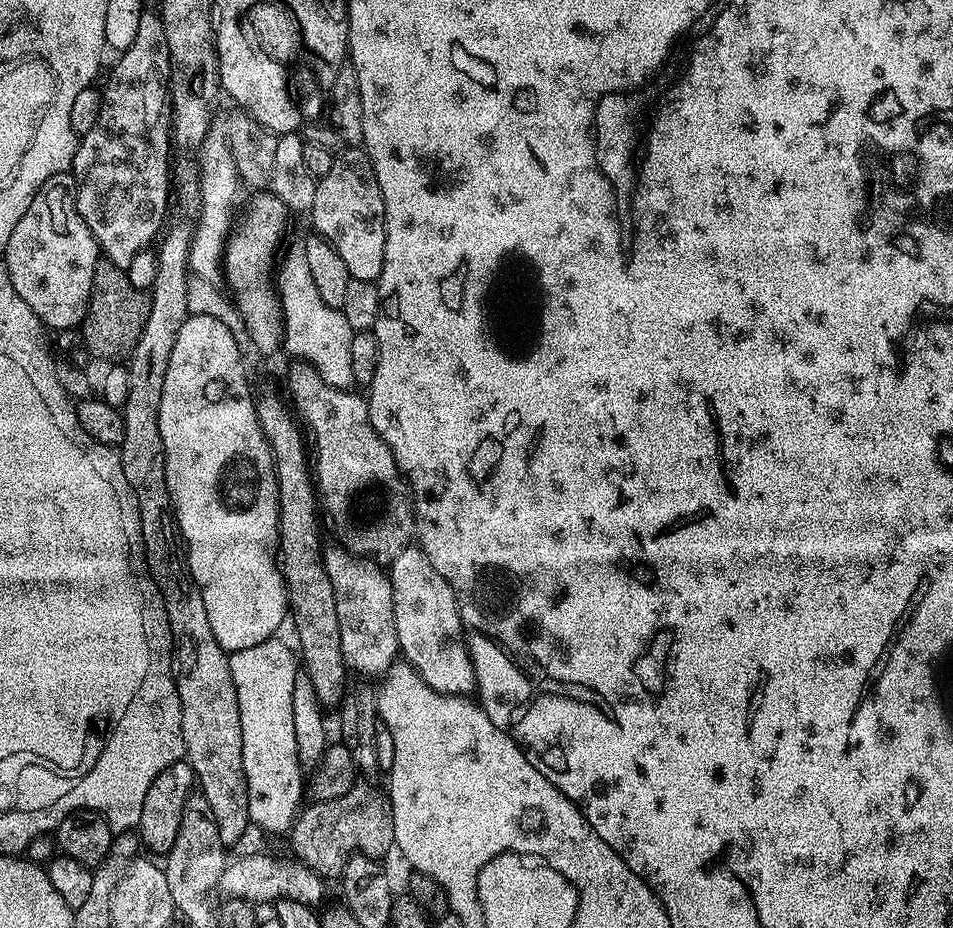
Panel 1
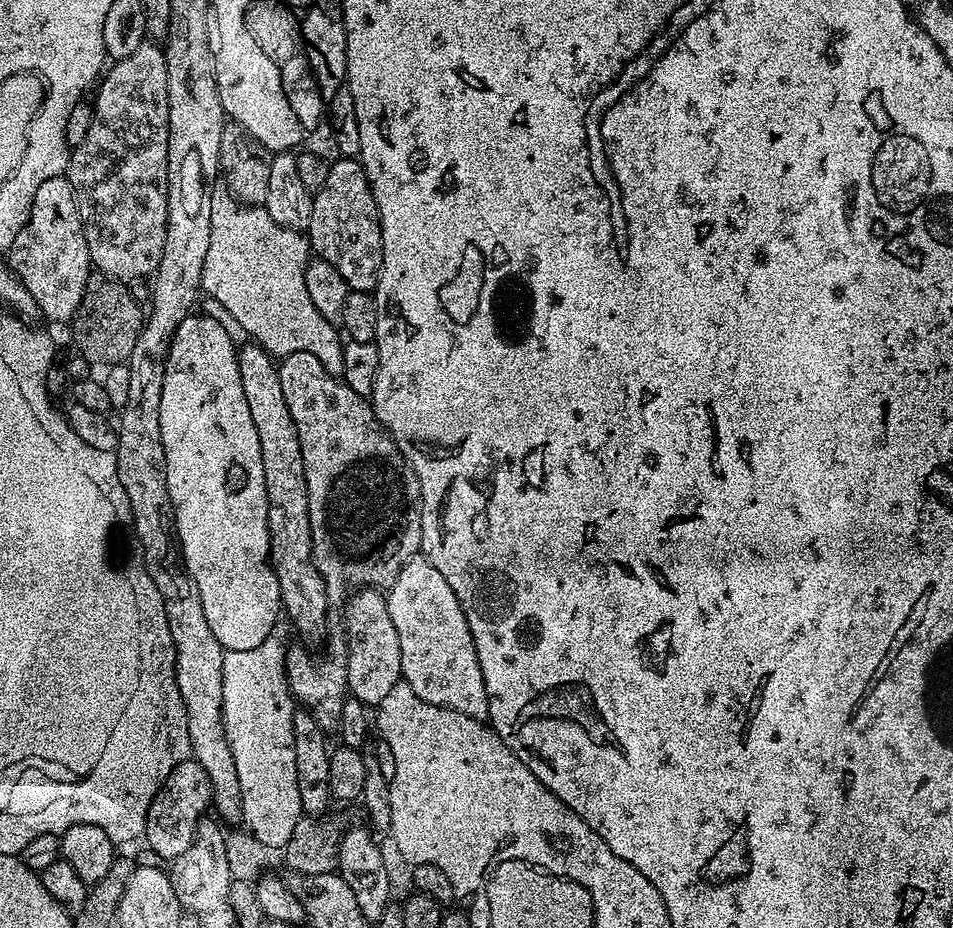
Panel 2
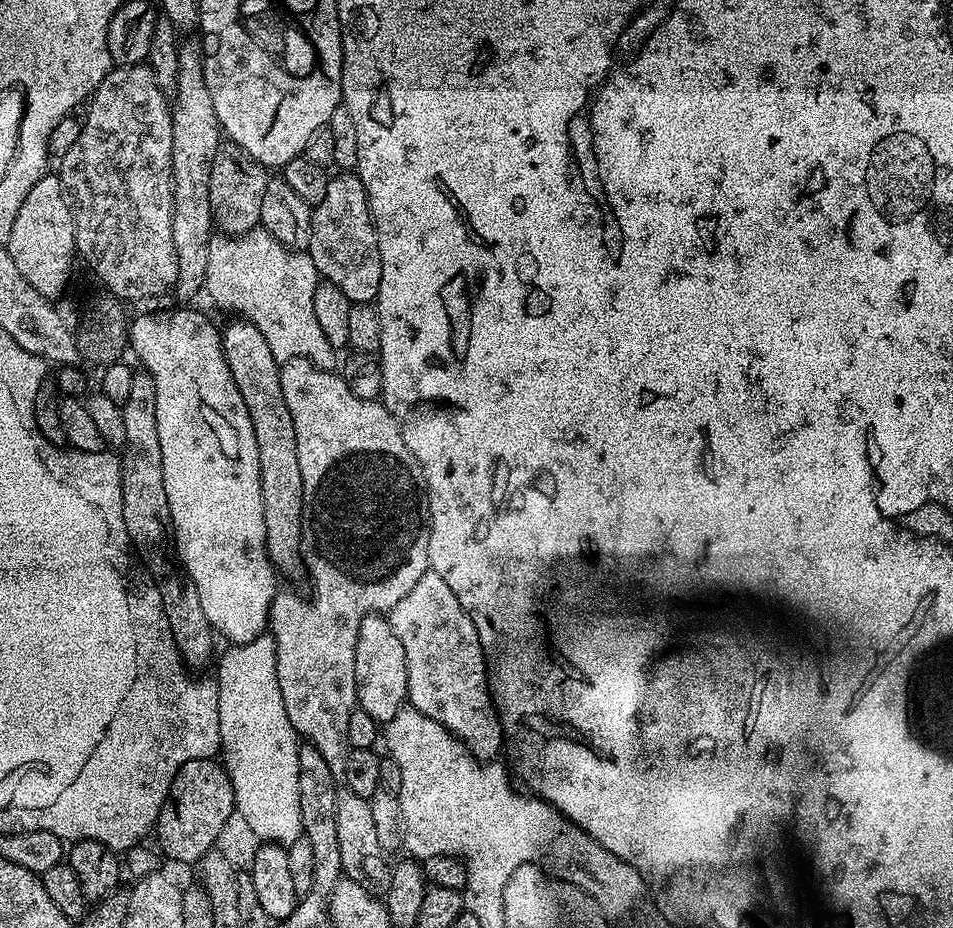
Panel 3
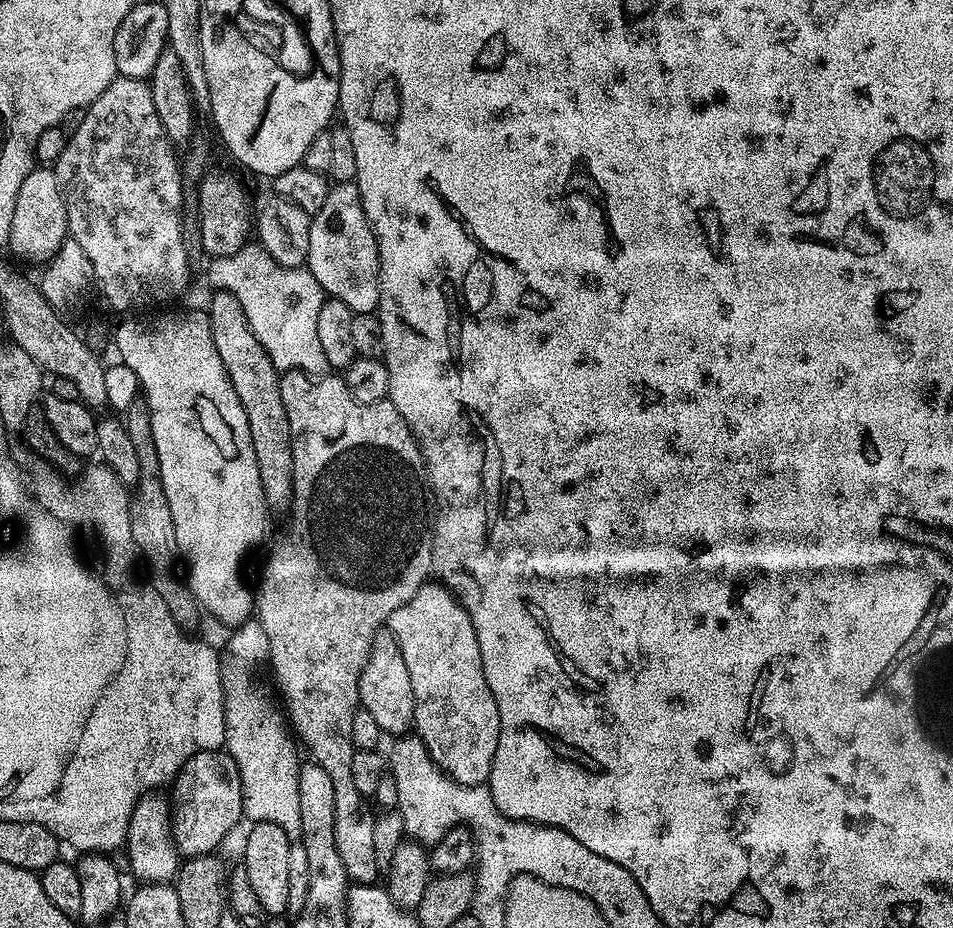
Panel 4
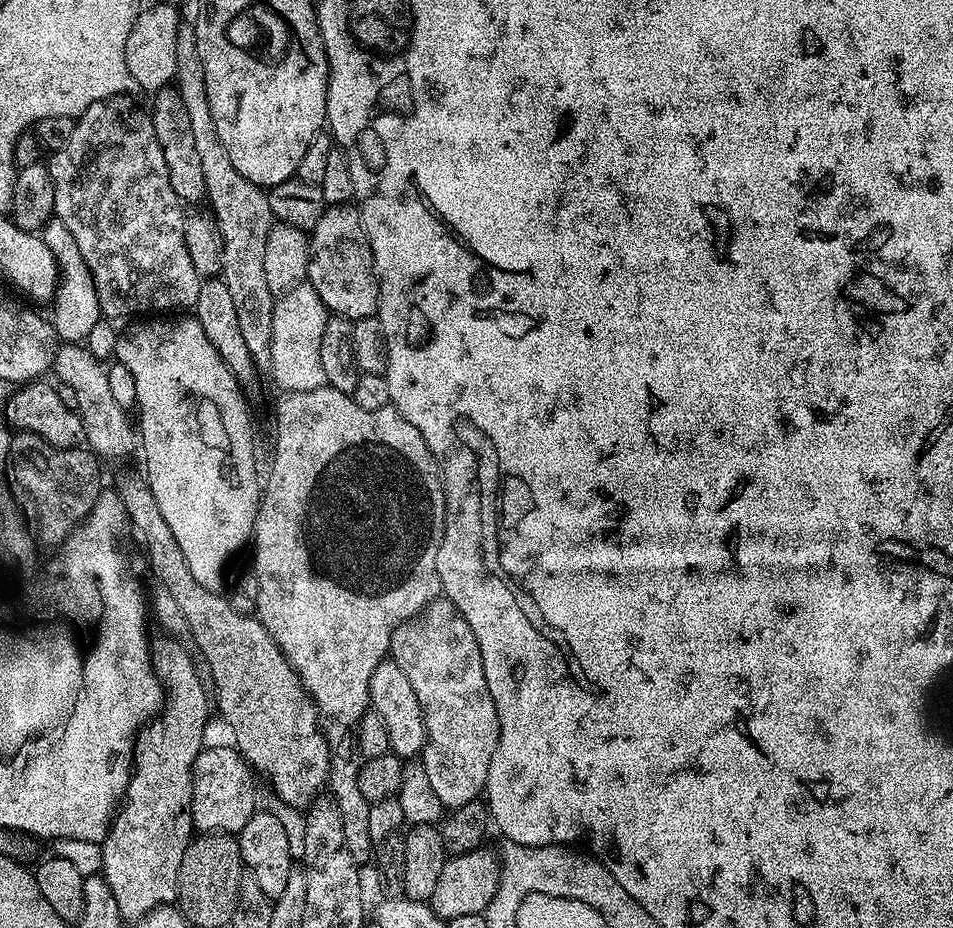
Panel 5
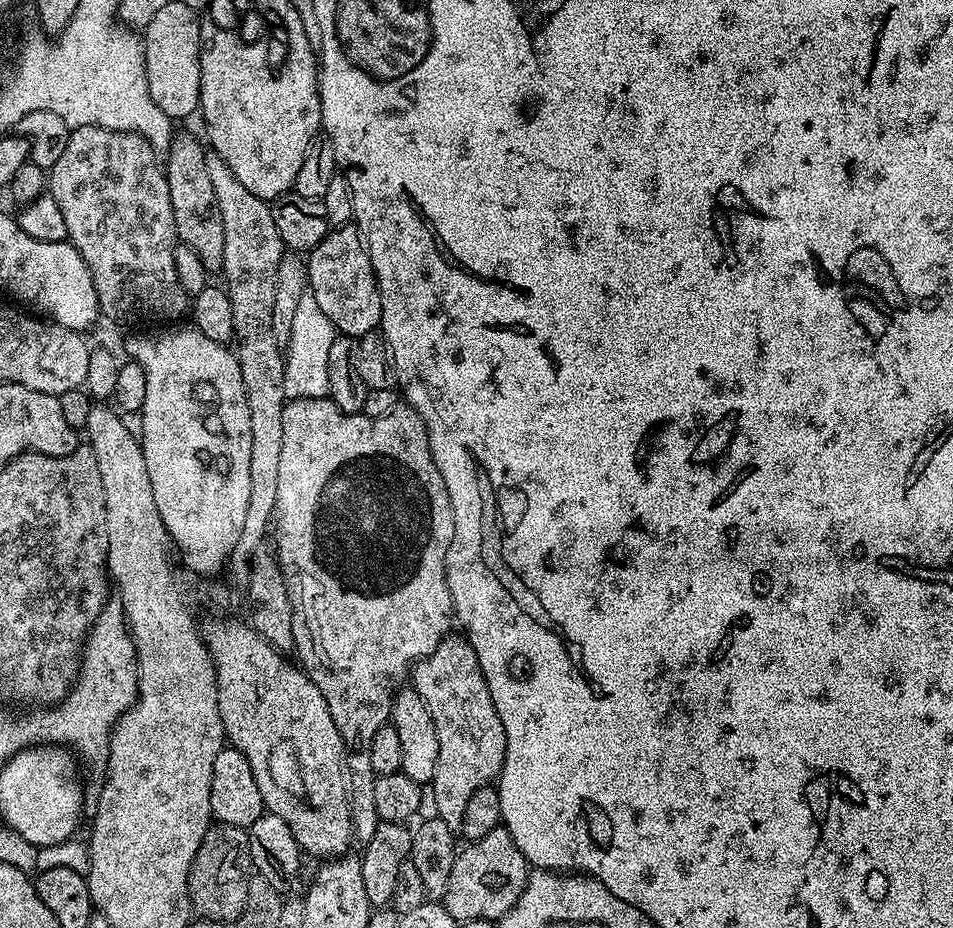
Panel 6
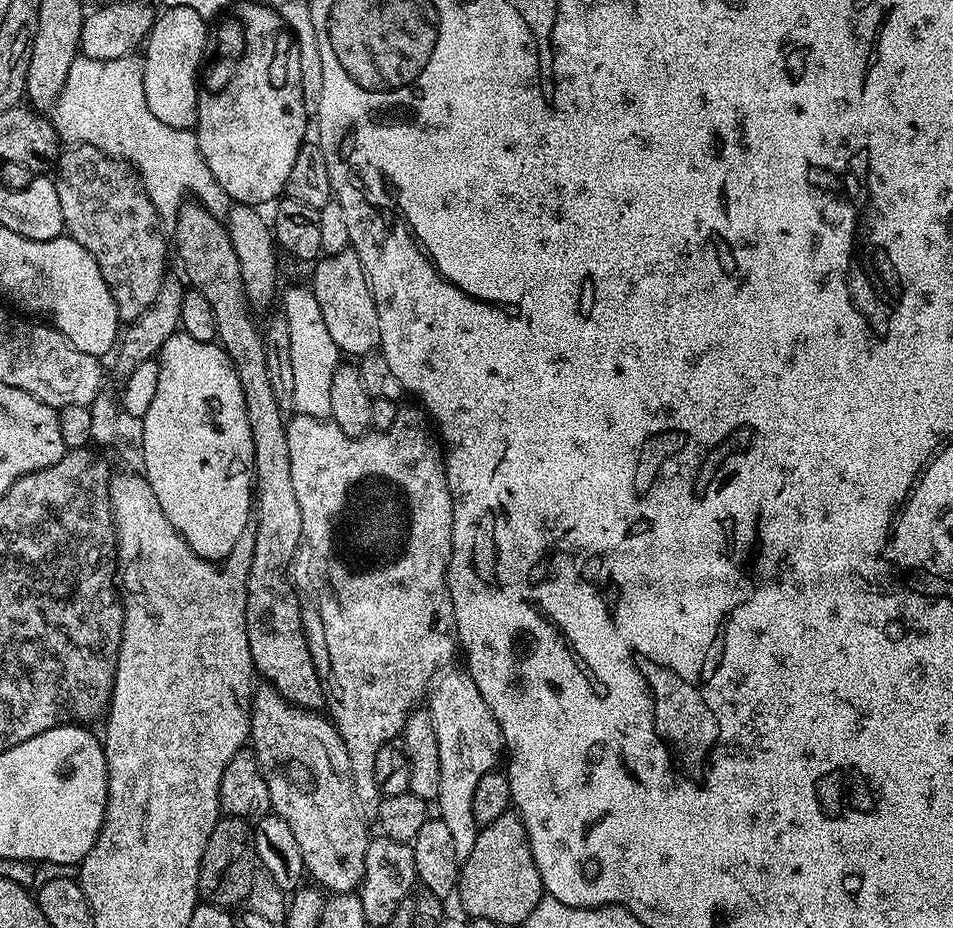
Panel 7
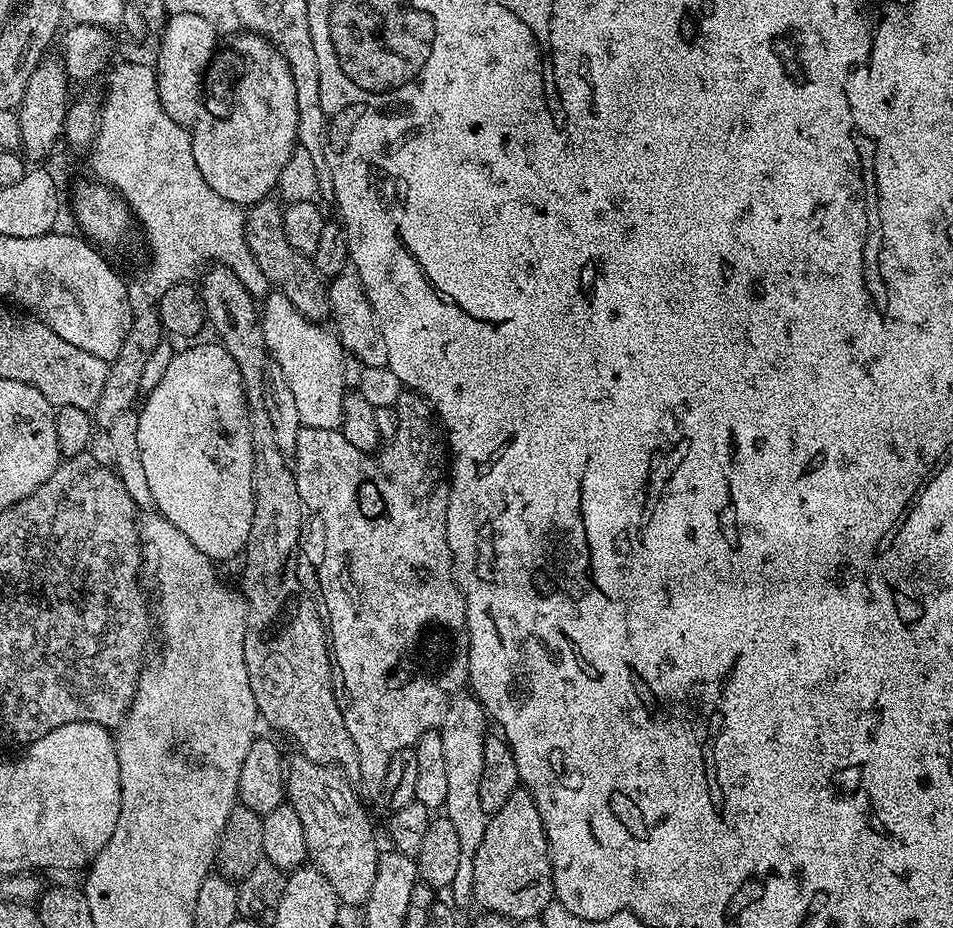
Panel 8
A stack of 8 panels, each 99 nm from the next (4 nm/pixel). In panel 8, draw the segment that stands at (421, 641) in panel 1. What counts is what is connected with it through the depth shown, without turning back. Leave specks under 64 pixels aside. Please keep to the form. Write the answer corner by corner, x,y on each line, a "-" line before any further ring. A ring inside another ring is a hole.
461,694
453,699
448,707
448,713
444,719
442,727
439,729
442,738
442,751
446,757
447,789
446,802
442,809
443,815
447,816
448,821
453,824
454,831
458,833
458,847
462,849
462,855
458,858
458,871
454,873
454,882
450,889
451,899
457,905
469,903
472,900
472,887
474,886
474,854
478,850
478,845
482,843
482,838
486,834
488,825
488,815
486,810
482,810
482,801
478,794
478,786
482,782
482,758
484,757
484,729
486,713
480,701
471,694

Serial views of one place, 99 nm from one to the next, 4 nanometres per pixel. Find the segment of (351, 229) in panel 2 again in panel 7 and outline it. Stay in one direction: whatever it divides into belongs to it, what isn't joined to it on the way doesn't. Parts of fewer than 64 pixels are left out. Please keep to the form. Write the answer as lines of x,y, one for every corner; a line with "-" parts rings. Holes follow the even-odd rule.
349,250
329,256
321,255
315,261
314,267
316,269
312,272
310,287
314,298
318,298
322,319
326,322
326,331
330,338
334,338
334,346
338,346
341,353
348,358
375,353
380,342
378,314
358,254

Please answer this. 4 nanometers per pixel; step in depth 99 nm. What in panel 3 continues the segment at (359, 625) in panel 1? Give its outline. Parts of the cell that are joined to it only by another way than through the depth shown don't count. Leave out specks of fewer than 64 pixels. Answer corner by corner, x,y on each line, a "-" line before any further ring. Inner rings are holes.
387,615
367,616
362,618
362,626
358,626
358,646
354,654
354,682
359,711
365,716
374,718
377,725
390,723
394,714
398,714
401,708
405,707
408,699
406,650
402,650
402,642
398,642
398,634
394,634

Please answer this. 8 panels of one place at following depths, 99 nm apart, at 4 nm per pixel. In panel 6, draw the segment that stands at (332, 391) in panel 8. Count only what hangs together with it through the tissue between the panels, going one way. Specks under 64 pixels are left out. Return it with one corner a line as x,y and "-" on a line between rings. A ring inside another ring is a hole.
311,291
304,292
298,301
298,311
294,314
294,322
290,325
290,342
284,354
284,394
288,400
302,400
325,398
330,386
330,346
334,346
337,336
335,326
322,314
318,306
318,298
314,298

